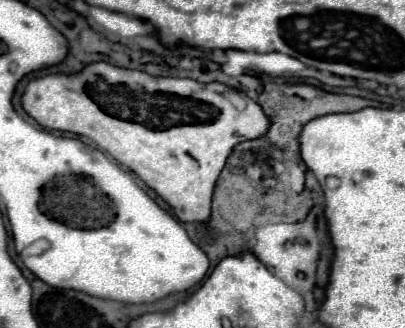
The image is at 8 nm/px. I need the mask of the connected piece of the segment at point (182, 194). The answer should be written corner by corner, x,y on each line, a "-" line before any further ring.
92,62
76,74
46,74
30,80
22,94
22,108
44,128
94,140
116,162
130,168
152,188
180,222
204,222
210,218
212,190
232,148
238,142
264,136
270,128
266,114
254,100
240,92
238,98
242,98
244,106
232,102
232,88
220,82
202,84
192,78
156,78
140,70

